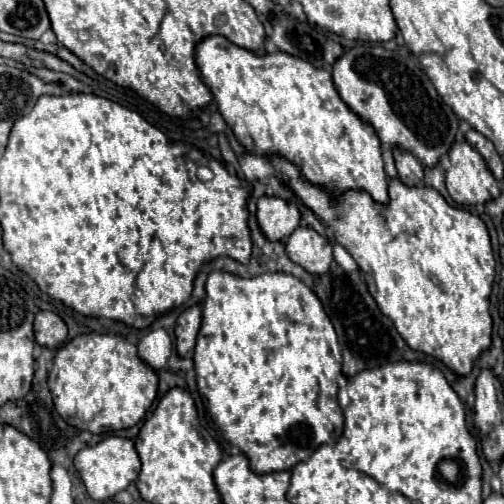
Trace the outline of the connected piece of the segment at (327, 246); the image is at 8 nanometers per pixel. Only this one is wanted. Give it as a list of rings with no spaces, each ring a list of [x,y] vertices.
[[[306,225],[296,227],[288,237],[286,253],[290,255],[290,259],[294,259],[294,263],[302,265],[312,275],[326,273],[334,261],[332,243]]]

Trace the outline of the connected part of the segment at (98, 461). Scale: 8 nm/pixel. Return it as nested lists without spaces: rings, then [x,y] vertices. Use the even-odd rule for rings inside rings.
[[[108,435],[94,447],[84,447],[82,451],[78,451],[78,455],[74,457],[74,465],[88,489],[88,495],[98,501],[106,501],[116,493],[124,491],[132,481],[138,479],[140,473],[140,459],[134,449],[134,443],[118,435]]]

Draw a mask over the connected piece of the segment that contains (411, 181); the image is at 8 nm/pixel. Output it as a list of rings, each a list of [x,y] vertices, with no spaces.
[[[392,147],[392,153],[394,153],[394,161],[396,161],[396,169],[398,169],[400,181],[404,185],[418,185],[418,183],[422,183],[422,173],[424,173],[422,163],[406,149]]]

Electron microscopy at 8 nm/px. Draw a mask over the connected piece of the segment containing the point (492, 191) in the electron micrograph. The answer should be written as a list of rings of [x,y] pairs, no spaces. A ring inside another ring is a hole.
[[[466,139],[454,141],[448,157],[452,165],[446,171],[446,189],[456,203],[476,205],[500,195],[486,161]]]

